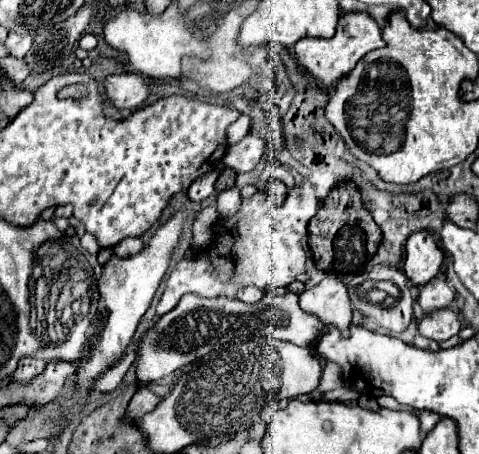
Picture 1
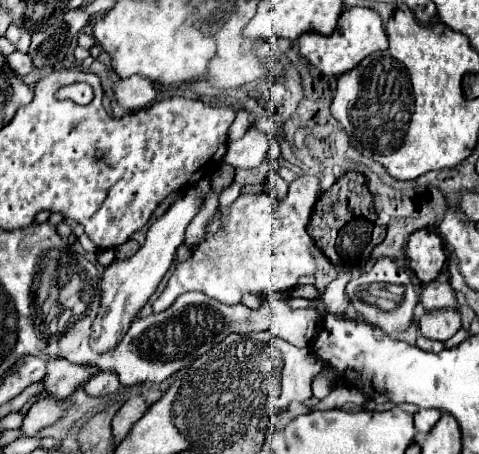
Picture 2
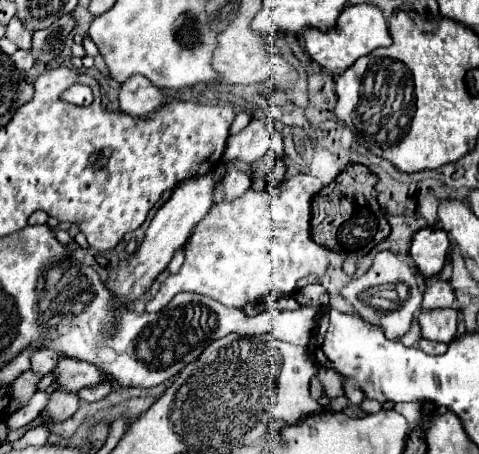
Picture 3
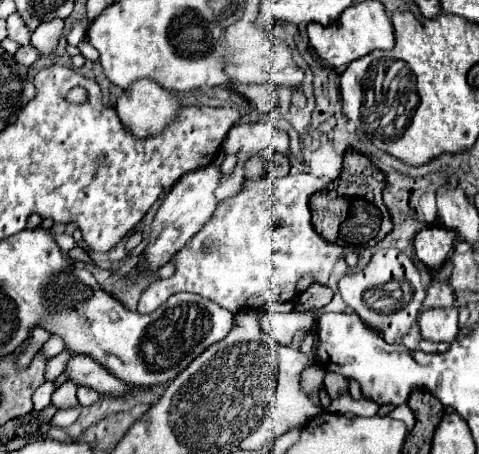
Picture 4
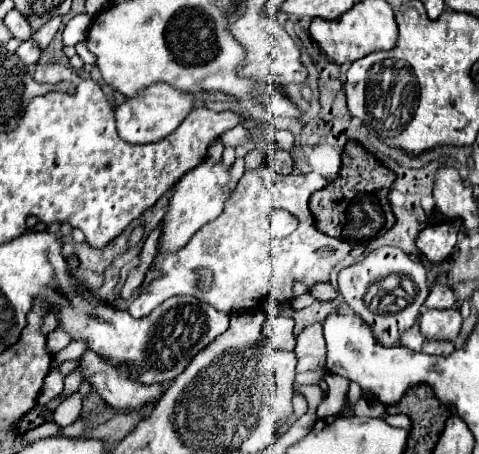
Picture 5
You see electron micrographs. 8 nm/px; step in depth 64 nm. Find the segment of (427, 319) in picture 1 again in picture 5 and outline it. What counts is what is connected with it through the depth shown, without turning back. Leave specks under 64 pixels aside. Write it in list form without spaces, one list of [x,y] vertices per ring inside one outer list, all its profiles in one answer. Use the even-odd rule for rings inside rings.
[[[456,308],[424,310],[420,316],[420,330],[428,340],[454,340],[460,332],[462,316]]]

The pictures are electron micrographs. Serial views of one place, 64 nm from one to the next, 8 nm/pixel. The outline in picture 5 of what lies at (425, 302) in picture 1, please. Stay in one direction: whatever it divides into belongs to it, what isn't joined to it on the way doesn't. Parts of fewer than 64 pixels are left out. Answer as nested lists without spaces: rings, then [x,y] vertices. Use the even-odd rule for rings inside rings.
[[[438,280],[438,282],[430,288],[430,294],[428,294],[424,306],[430,308],[430,310],[432,310],[432,308],[434,308],[434,310],[452,308],[452,306],[456,306],[456,294],[454,294],[454,290],[450,288],[448,282]]]

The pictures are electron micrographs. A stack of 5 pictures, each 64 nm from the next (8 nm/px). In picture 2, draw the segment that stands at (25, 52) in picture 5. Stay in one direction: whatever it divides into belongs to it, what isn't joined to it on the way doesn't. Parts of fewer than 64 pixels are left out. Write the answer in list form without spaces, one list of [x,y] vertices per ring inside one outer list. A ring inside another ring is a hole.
[[[14,52],[8,56],[8,64],[12,64],[12,70],[18,74],[18,76],[26,76],[28,72],[32,72],[32,60],[28,54],[22,54],[22,52]]]

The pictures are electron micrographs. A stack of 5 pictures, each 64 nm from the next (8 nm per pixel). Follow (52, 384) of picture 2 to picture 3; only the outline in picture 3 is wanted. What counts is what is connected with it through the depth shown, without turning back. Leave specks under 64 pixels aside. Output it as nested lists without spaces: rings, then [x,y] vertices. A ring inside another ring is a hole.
[[[60,358],[56,372],[58,372],[56,378],[58,386],[68,392],[78,392],[82,388],[92,388],[110,380],[98,366],[76,358]]]

